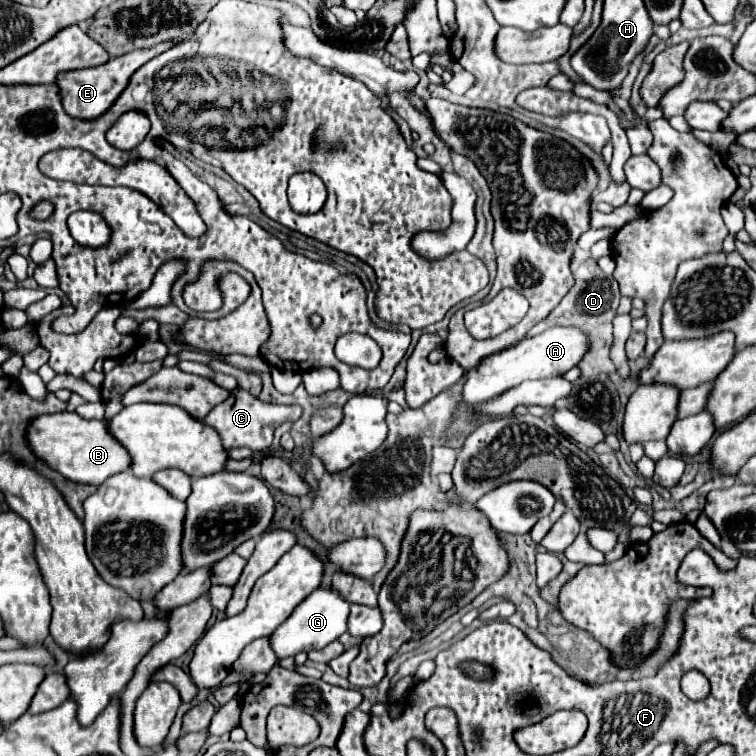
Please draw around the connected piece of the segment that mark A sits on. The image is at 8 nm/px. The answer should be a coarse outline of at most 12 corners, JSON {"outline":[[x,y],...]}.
{"outline":[[551,328],[489,354],[465,374],[479,404],[523,380],[561,376],[589,346]]}

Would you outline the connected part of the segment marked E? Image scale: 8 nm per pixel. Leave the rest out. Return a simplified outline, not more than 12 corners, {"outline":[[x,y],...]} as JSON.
{"outline":[[177,40],[115,56],[95,68],[61,72],[65,112],[101,116],[131,74]]}

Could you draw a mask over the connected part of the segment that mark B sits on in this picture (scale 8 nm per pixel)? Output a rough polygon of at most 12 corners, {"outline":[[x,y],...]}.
{"outline":[[43,414],[25,438],[71,482],[99,486],[129,470],[103,420]]}

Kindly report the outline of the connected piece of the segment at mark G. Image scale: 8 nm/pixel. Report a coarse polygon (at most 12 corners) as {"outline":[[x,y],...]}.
{"outline":[[317,588],[269,636],[277,658],[347,632],[349,602]]}

